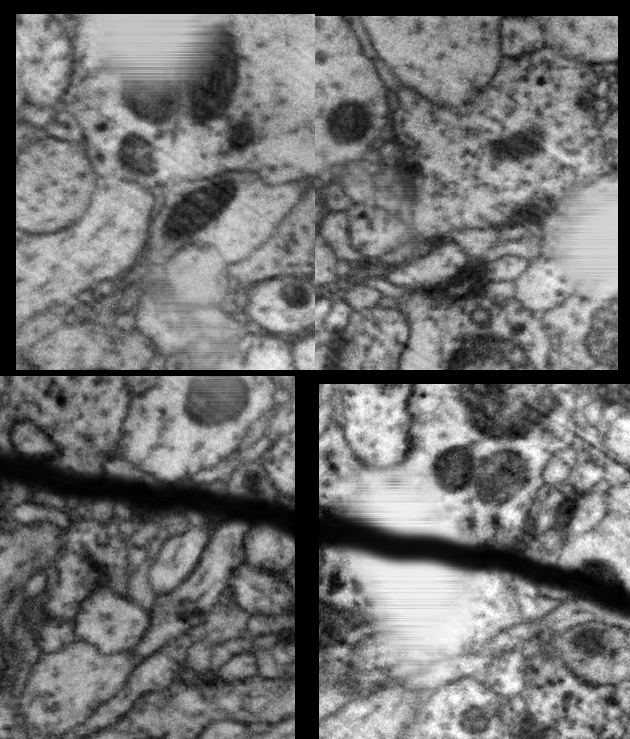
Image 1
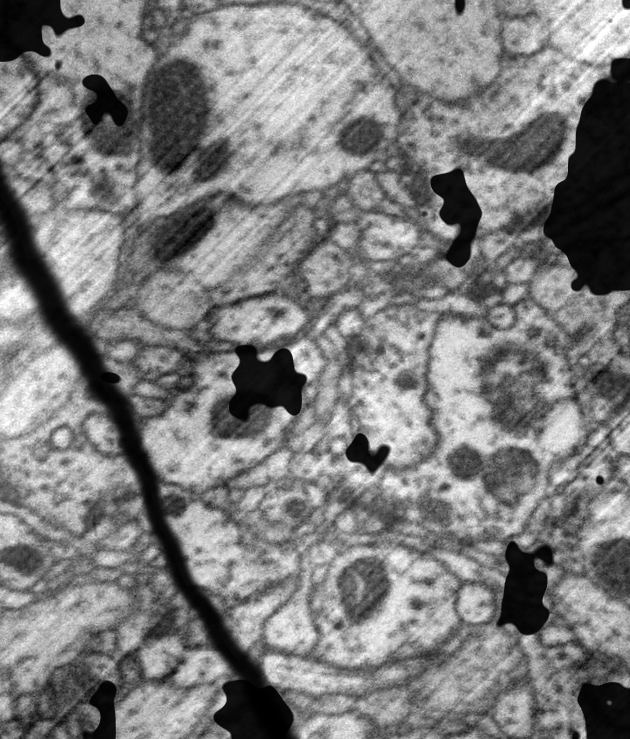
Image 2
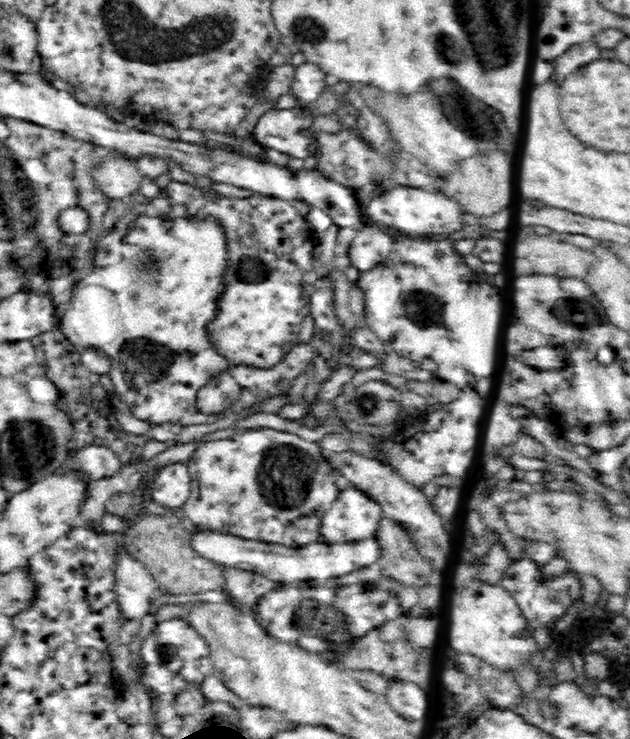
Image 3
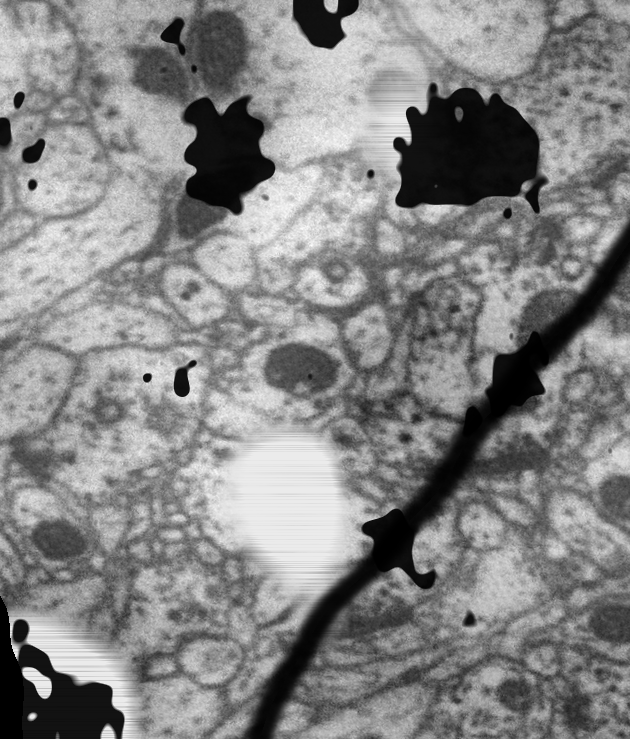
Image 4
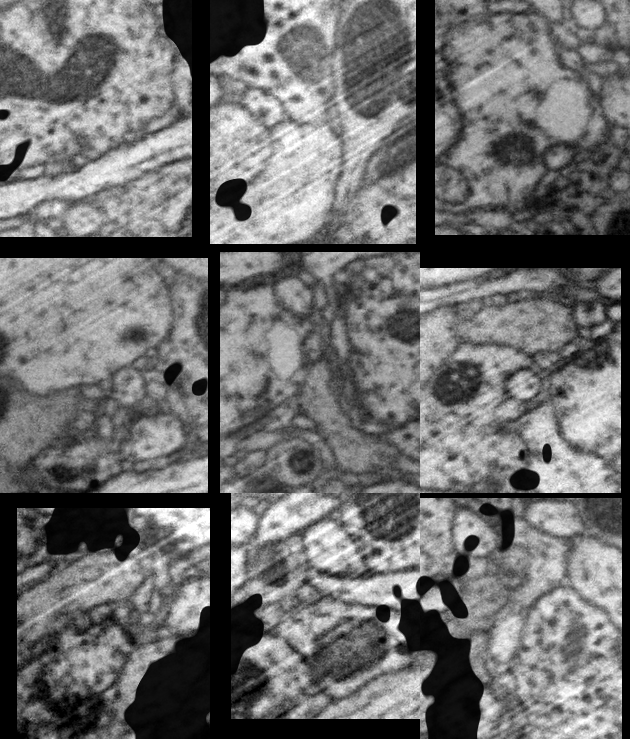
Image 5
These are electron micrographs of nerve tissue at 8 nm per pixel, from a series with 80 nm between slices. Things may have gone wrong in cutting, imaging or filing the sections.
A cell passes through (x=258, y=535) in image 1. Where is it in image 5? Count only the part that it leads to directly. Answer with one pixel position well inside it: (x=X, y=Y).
(x=327, y=547)

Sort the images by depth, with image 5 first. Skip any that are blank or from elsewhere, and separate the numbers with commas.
5, 3, 2, 1, 4

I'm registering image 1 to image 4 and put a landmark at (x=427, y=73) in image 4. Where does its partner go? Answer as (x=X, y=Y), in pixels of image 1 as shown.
(x=381, y=101)

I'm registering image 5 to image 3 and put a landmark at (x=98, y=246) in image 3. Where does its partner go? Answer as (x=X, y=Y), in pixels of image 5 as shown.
(x=562, y=37)

